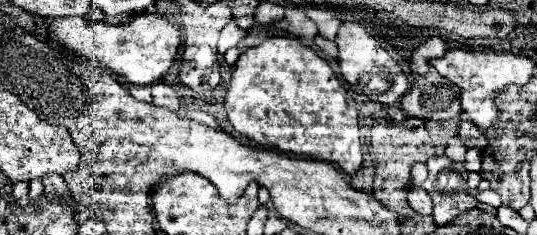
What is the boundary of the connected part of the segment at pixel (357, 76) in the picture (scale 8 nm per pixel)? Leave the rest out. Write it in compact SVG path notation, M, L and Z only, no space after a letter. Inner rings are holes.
M344 22L340 26L340 32L336 36L338 44L338 62L340 62L340 72L348 84L358 94L368 96L368 100L378 100L382 104L396 104L402 100L402 96L412 88L412 84L406 78L406 86L396 86L394 80L402 72L398 62L358 24L358 22ZM388 76L388 78L382 78Z

